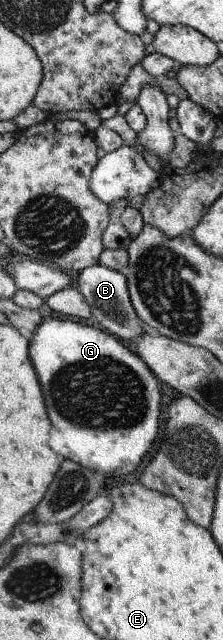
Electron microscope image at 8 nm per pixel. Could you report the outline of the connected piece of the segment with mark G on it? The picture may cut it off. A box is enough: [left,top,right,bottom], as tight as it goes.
[29,319,161,477]

